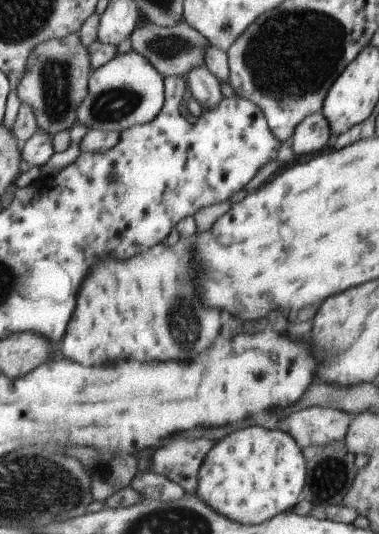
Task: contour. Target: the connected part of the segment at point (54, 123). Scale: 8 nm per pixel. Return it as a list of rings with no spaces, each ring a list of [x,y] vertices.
[[[72,33],[63,39],[50,39],[34,46],[28,56],[26,72],[16,92],[20,102],[32,108],[39,129],[51,137],[76,128],[80,104],[87,98],[93,73],[88,47],[78,33]]]

